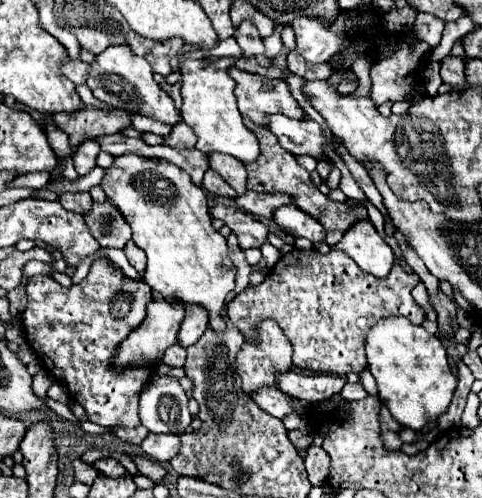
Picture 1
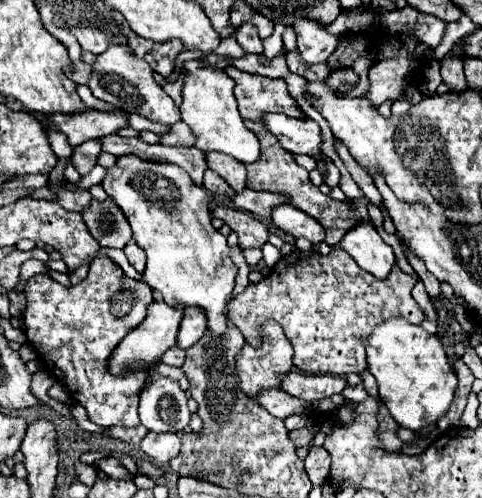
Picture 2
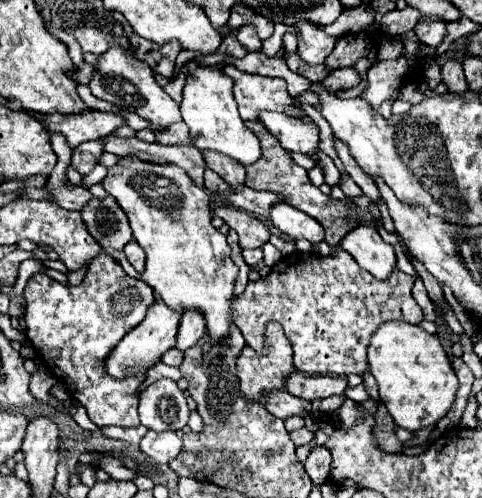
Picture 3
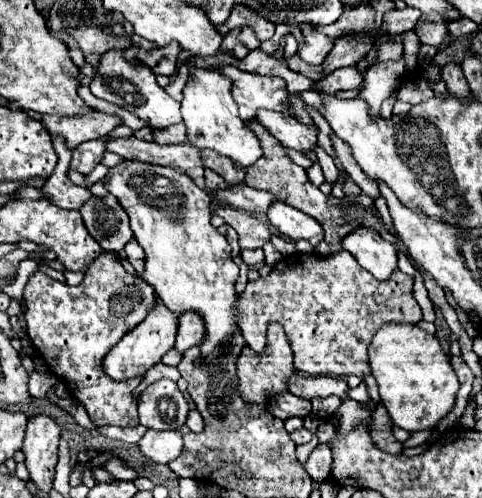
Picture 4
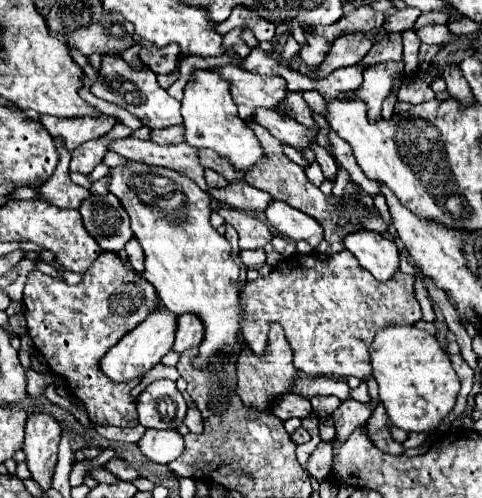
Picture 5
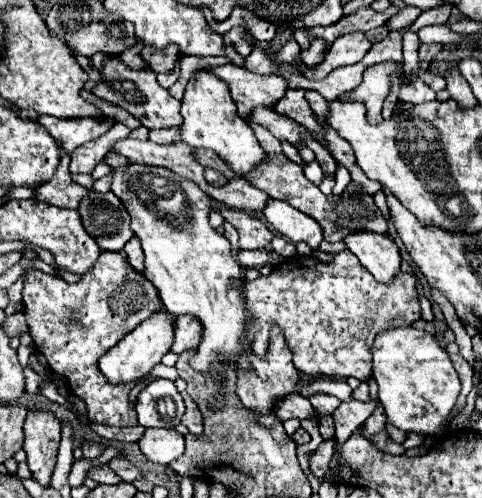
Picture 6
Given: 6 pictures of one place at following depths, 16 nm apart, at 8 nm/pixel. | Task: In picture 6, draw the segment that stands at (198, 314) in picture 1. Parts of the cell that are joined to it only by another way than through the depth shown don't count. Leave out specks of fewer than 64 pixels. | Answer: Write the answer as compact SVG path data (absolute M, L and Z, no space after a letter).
M178 316L172 352L182 354L190 348L196 348L196 344L200 344L200 320L194 320L192 316Z

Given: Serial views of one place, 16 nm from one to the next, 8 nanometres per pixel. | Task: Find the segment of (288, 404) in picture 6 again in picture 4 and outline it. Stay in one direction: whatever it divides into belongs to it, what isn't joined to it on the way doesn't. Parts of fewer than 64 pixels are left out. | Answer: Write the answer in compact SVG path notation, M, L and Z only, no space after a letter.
M282 392L280 396L272 396L272 404L268 404L268 412L278 416L280 420L286 420L290 416L304 418L306 414L310 414L310 402L290 392Z

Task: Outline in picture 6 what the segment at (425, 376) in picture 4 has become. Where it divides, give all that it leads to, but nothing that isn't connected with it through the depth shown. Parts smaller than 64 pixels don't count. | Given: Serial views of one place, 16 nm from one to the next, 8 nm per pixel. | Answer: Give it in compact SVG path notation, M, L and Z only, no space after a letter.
M412 326L388 328L380 332L372 344L372 376L378 382L380 404L384 406L390 424L394 424L404 432L430 434L430 436L442 434L440 428L450 416L452 408L456 406L456 398L460 394L460 378L448 358L448 352L438 344L434 336L430 336L424 330L416 330Z

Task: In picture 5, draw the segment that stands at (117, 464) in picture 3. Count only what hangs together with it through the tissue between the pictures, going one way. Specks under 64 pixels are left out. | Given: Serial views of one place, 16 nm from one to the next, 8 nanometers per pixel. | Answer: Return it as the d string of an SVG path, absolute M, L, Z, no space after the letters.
M110 458L106 464L104 464L118 480L126 480L126 482L132 482L136 480L140 474L136 472L136 468L132 468L126 460L122 458Z

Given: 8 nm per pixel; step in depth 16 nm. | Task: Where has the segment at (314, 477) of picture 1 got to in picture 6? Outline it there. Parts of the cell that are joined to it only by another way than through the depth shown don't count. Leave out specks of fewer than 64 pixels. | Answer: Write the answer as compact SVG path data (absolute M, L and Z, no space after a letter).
M332 440L322 442L322 444L312 452L312 456L310 456L308 468L310 468L310 472L312 472L318 480L330 470L330 460L332 460L332 454L334 454L332 444L334 444Z

